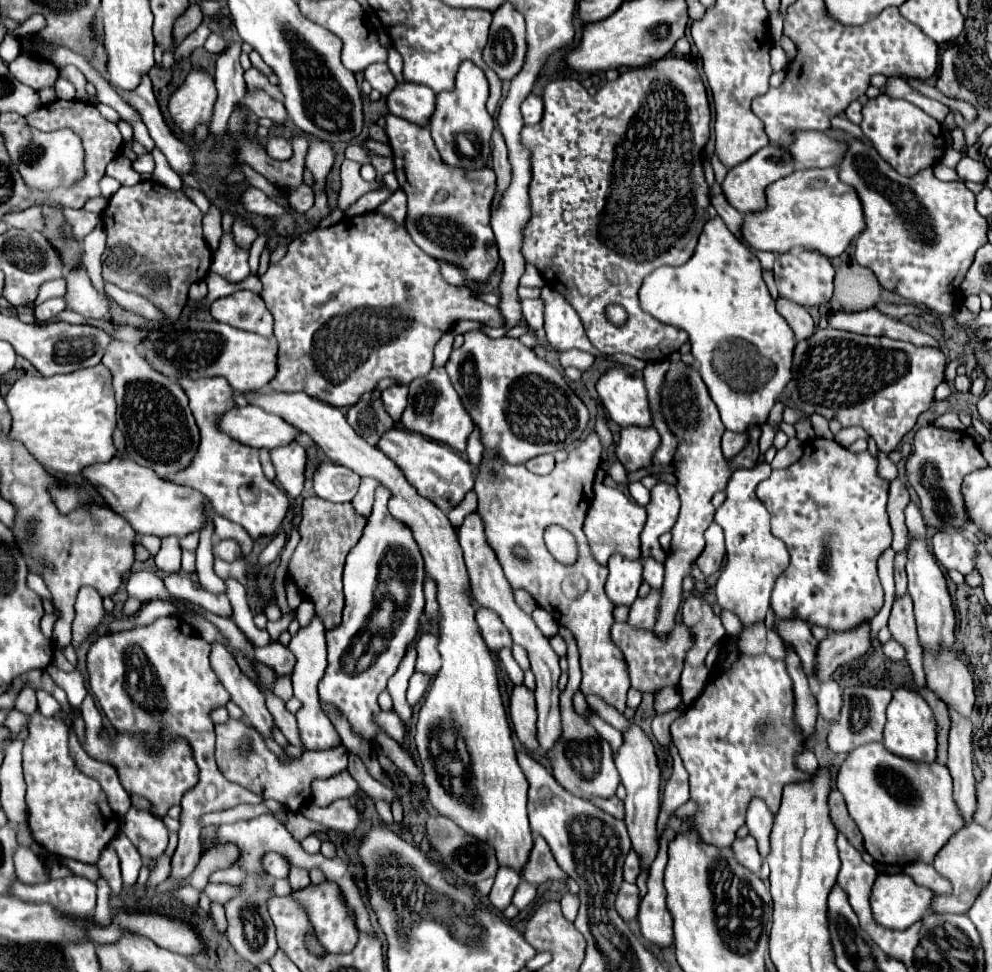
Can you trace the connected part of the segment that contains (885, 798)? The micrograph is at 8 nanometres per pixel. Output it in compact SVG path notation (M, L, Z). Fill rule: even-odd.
M866 743L854 753L850 753L838 769L836 787L844 795L850 815L856 821L860 833L864 835L866 851L876 859L876 863L882 865L902 867L914 861L932 863L936 853L950 841L950 837L964 827L962 819L958 819L958 811L952 801L952 777L948 767L940 763L916 765L914 761L902 759L886 751L882 743Z

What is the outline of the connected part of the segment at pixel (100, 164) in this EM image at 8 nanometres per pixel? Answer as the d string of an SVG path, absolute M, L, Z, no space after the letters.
M58 99L58 101L54 101L54 103L50 103L50 105L42 105L38 111L30 113L26 119L32 123L32 127L42 129L42 131L54 131L54 129L64 129L64 127L72 129L76 135L80 135L82 147L84 147L84 151L86 151L86 175L84 175L84 179L80 179L80 181L78 181L74 187L70 187L70 189L58 187L58 191L52 191L52 193L50 193L50 199L58 199L62 205L72 207L72 209L82 209L88 199L100 197L102 193L100 193L98 183L100 183L100 179L104 177L104 169L106 169L106 165L108 165L114 157L118 157L120 147L122 147L122 143L124 143L118 127L116 127L114 123L106 121L106 119L100 115L100 111L94 107L94 103L84 103L84 101L78 101L78 99L74 99L74 101L60 101L60 99Z

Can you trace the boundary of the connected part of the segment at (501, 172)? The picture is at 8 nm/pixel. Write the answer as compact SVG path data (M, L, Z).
M494 129L492 133L492 169L498 177L498 193L496 199L492 201L492 205L498 205L498 199L502 195L502 191L510 185L510 163L508 163L508 149L504 143L504 137L498 129Z

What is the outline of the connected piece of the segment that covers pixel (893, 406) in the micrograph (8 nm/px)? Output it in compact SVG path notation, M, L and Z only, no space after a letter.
M816 329L808 339L802 339L794 347L792 379L786 385L794 405L806 415L822 415L828 421L836 419L842 427L862 427L878 445L878 451L892 453L902 437L912 431L916 419L934 401L934 389L944 381L946 357L934 347L916 347L908 341L896 341L888 337L870 337L840 329Z

